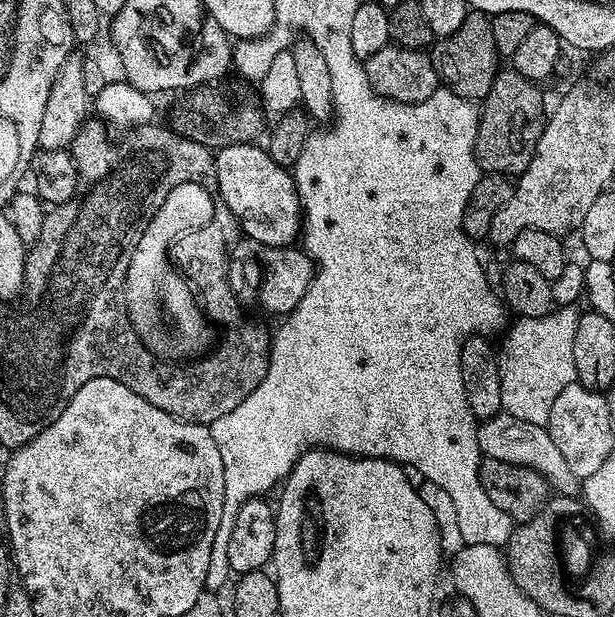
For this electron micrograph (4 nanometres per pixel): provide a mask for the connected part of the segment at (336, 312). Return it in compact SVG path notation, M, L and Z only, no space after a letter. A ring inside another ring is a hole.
M350 42L340 44L336 48L336 56L344 64L341 72L330 72L333 86L334 123L331 130L336 134L336 140L344 140L344 144L336 144L332 148L332 140L328 140L324 130L313 131L304 144L302 154L298 154L298 162L291 169L291 176L296 181L297 194L300 196L300 206L303 209L302 248L307 252L315 264L315 276L305 292L305 296L298 302L295 309L283 317L281 326L272 336L272 348L268 351L268 369L262 382L230 414L222 414L210 426L214 434L214 442L218 442L218 450L222 454L222 470L226 474L226 498L222 502L222 522L218 526L218 534L214 534L214 546L210 550L210 566L206 566L204 587L209 593L219 593L219 588L227 582L228 576L233 575L230 558L226 558L226 546L230 542L230 530L234 530L234 518L238 510L248 500L263 497L272 487L288 479L290 470L298 462L302 453L310 448L331 448L333 452L343 452L345 456L373 456L383 460L392 460L395 464L407 466L420 478L434 482L434 486L442 486L446 494L454 502L454 510L458 510L458 527L465 544L478 546L494 546L500 548L507 545L514 527L512 517L508 516L486 494L480 485L480 462L482 453L476 442L477 421L466 402L466 394L462 386L462 366L460 365L460 348L468 336L484 336L488 332L499 333L505 327L505 305L501 297L488 285L488 276L480 265L480 256L476 253L473 237L464 232L464 210L468 205L470 194L482 175L482 169L476 160L476 131L480 121L480 108L473 101L462 98L458 94L447 90L438 90L430 94L420 104L407 104L400 108L402 102L387 100L380 96L370 86L368 75L363 63L357 61ZM384 140L406 141L405 156L356 156L356 160L332 160L332 156L344 156L344 152L384 152Z

